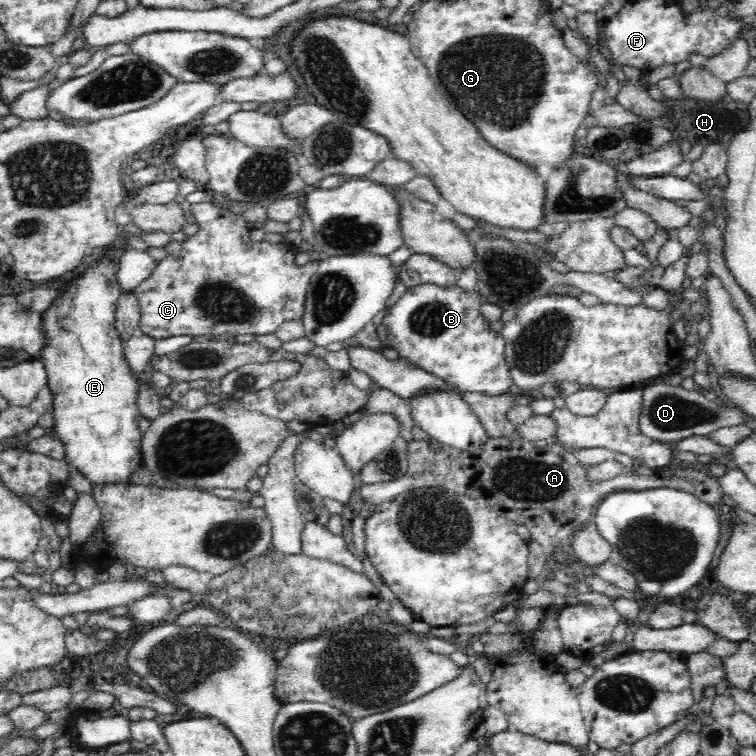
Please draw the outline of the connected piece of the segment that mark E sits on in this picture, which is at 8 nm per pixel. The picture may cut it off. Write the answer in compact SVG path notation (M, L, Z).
M103 257L76 279L56 284L62 294L43 312L43 326L46 328L47 348L39 359L48 375L46 385L51 387L55 438L62 440L65 460L72 469L90 481L91 485L120 485L131 482L132 476L144 466L141 452L143 433L140 432L141 414L137 407L136 378L123 349L115 327L115 310L121 292L116 270L110 259Z

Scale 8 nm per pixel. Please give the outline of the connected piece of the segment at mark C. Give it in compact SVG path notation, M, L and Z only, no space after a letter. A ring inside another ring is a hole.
M204 200L200 203L193 204L191 206L191 214L196 219L196 223L199 225L200 231L186 242L172 241L169 245L166 245L164 250L166 251L166 257L157 262L154 272L146 279L141 282L136 288L134 288L134 295L140 305L140 322L138 328L140 328L143 334L151 336L154 339L157 338L170 338L170 336L180 336L180 334L186 334L186 336L202 336L206 335L208 338L214 335L215 338L234 338L238 334L272 334L278 330L278 327L286 321L301 319L301 315L304 312L307 286L309 280L313 274L316 274L319 260L308 262L306 266L298 266L294 261L296 256L297 247L287 245L286 243L280 244L269 244L268 242L252 242L250 239L250 229L246 226L246 221L240 216L235 214L229 209L221 209L212 205L210 200Z

